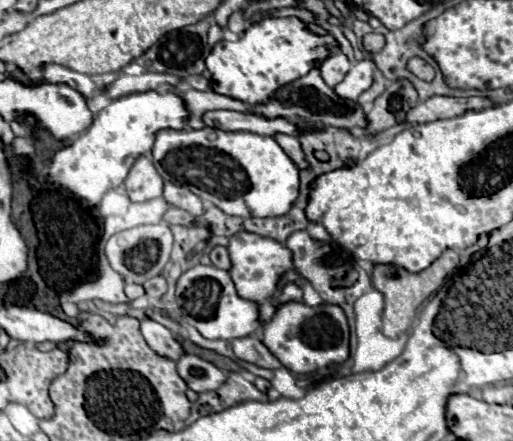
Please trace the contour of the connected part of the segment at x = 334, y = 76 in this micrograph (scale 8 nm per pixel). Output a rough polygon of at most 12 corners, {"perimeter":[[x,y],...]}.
{"perimeter":[[330,54],[320,64],[322,80],[328,86],[342,82],[350,70],[344,54]]}

